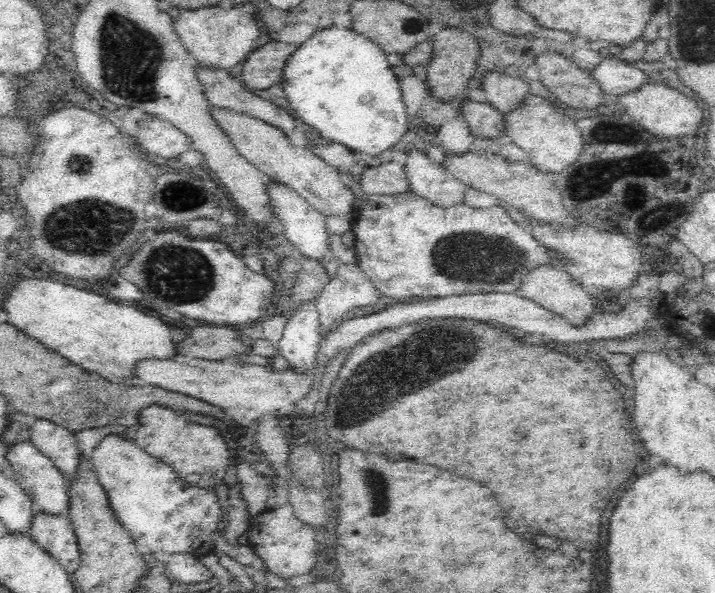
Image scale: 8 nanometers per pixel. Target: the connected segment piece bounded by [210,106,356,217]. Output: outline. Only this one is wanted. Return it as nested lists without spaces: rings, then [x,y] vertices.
[[[210,106],[210,115],[230,137],[237,151],[248,162],[253,163],[264,176],[291,186],[302,198],[311,202],[327,217],[355,213],[352,210],[352,202],[356,195],[340,181],[339,170],[316,156],[308,146],[295,147],[281,128],[244,112]]]

